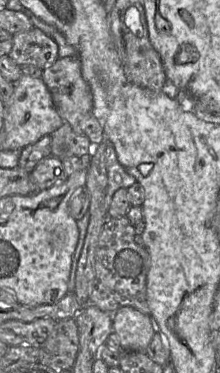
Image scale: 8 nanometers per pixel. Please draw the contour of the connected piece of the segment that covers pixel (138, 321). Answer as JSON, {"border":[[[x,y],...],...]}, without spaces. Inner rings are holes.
{"border":[[[130,306],[120,307],[113,313],[112,329],[117,334],[123,351],[146,352],[153,335],[161,332],[150,315]]]}

